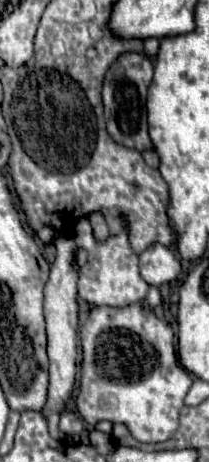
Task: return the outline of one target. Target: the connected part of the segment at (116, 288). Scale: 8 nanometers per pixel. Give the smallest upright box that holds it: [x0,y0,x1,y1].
[73,217,149,307]

